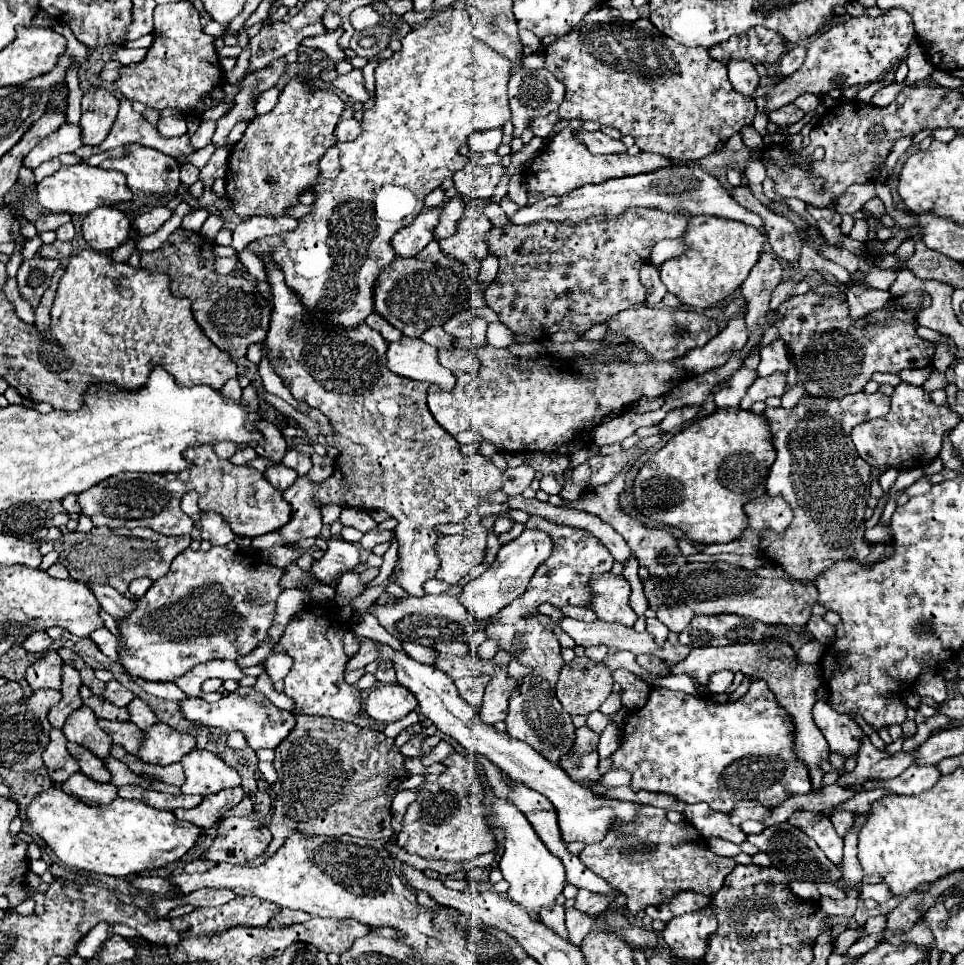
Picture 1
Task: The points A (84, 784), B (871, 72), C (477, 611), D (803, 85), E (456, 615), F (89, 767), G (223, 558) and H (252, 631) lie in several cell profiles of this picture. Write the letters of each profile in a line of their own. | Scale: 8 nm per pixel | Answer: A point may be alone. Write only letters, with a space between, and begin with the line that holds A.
A
B D
C
E
F
G H

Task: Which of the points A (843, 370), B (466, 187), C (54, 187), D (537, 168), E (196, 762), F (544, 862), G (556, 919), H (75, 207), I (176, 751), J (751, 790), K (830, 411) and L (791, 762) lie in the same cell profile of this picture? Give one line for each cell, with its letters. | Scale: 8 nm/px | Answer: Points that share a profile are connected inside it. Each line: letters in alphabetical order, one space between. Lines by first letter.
A
B
C H
D
E
F
G
I
J L
K

